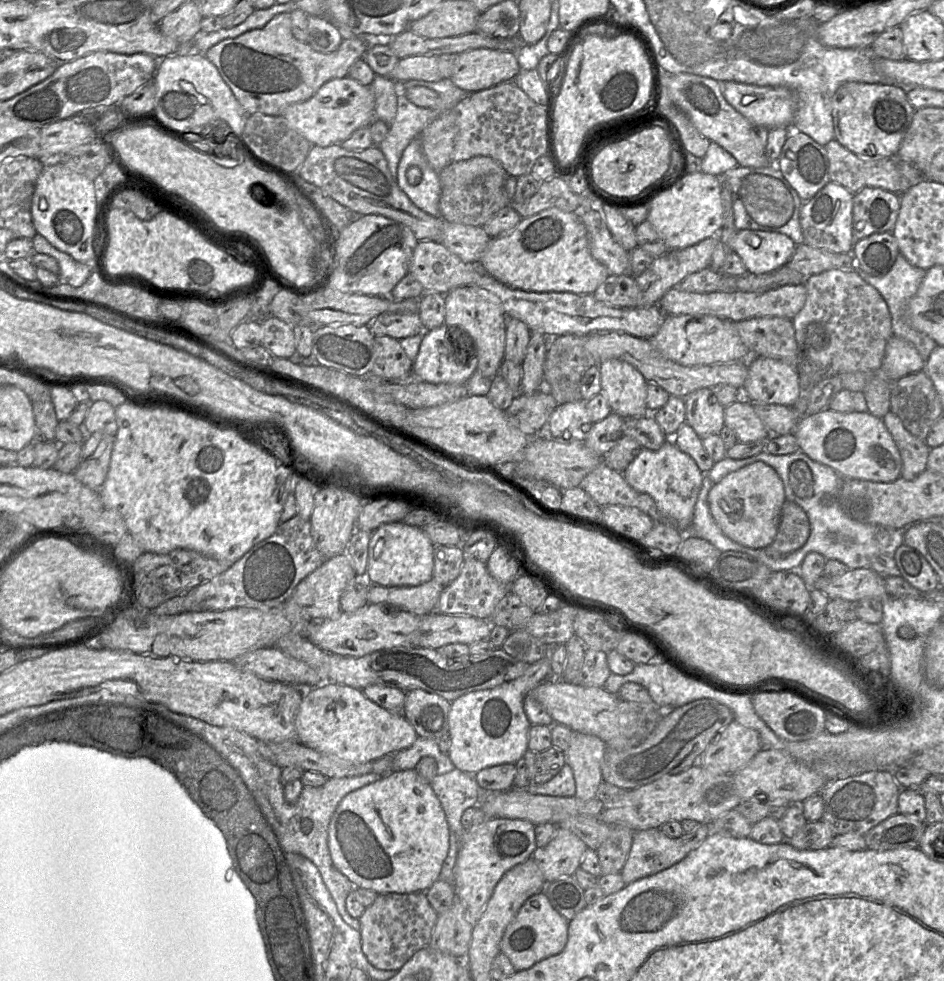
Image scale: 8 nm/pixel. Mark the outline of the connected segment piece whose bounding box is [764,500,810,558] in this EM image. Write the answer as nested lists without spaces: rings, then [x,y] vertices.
[[[785,501],[774,541],[764,548],[773,558],[786,556],[802,548],[810,535],[810,523],[805,511],[796,503]]]

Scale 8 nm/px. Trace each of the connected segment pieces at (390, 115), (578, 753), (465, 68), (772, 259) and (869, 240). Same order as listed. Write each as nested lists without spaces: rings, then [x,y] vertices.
[[[376,75],[369,86],[375,97],[375,119],[391,124],[397,113],[400,87],[390,77]]]
[[[572,732],[570,745],[565,755],[573,771],[575,797],[583,801],[596,798],[596,791],[603,781],[601,764],[607,750],[606,744],[597,736]]]
[[[478,48],[457,55],[451,81],[460,89],[474,93],[488,89],[504,81],[513,81],[519,72],[520,66],[513,52]]]
[[[741,229],[729,240],[729,250],[743,260],[747,271],[768,273],[788,263],[797,244],[779,232]]]
[[[891,232],[855,240],[852,249],[857,269],[875,277],[886,275],[899,254],[897,240]]]

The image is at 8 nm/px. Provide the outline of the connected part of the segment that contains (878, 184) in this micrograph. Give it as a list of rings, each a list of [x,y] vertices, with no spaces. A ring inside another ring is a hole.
[[[832,139],[825,145],[829,160],[830,180],[841,184],[853,194],[859,192],[862,188],[873,187],[899,194],[900,173],[896,166],[896,158],[861,158],[836,139]]]

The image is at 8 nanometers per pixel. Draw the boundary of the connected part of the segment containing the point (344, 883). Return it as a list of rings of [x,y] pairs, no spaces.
[[[168,708],[165,712],[157,712],[201,735],[240,773],[276,834],[283,851],[301,854],[313,862],[335,901],[342,919],[348,925],[360,931],[359,919],[352,917],[346,906],[346,898],[354,890],[354,884],[332,862],[328,847],[328,828],[338,804],[347,794],[378,781],[383,775],[367,773],[353,777],[328,778],[320,787],[304,786],[297,801],[287,803],[284,797],[284,785],[281,782],[282,768],[261,755],[259,751],[260,742],[253,736],[231,727],[211,725],[201,719],[174,712]]]

